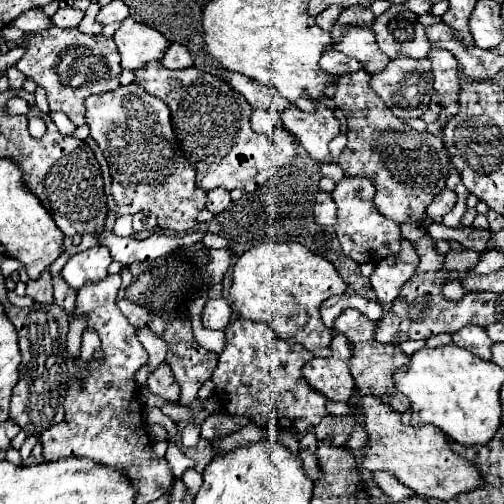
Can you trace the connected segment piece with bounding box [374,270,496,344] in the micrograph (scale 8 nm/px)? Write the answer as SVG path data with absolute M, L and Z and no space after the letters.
M440 270L440 272L416 274L412 280L408 280L402 286L396 302L392 302L388 312L380 318L380 322L374 322L376 324L374 338L378 342L398 344L404 340L426 340L428 336L438 332L452 334L466 324L476 324L486 328L488 324L496 322L496 310L494 310L496 294L474 292L474 294L464 294L460 302L450 302L442 296L442 284L446 278L448 278L448 272Z

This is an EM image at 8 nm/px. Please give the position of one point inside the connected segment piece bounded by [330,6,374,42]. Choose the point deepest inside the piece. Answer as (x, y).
(358, 16)

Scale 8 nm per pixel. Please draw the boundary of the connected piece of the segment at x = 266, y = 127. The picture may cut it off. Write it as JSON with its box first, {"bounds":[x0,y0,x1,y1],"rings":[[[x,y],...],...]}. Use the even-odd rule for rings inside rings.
{"bounds":[252,108,280,132],"rings":[[[256,108],[254,112],[252,112],[252,128],[256,130],[256,132],[272,132],[274,128],[278,128],[278,124],[280,124],[280,114],[278,112],[270,112],[270,110],[260,110],[260,108]]]}

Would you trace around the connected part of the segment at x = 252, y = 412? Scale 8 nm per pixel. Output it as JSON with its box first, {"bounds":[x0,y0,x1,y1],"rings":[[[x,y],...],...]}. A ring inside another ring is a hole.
{"bounds":[212,318,330,432],"rings":[[[236,318],[226,328],[226,348],[218,354],[218,366],[212,374],[224,410],[228,414],[246,416],[254,424],[256,418],[292,418],[296,432],[306,432],[320,424],[320,420],[330,414],[326,410],[328,398],[310,388],[302,378],[302,366],[308,358],[314,358],[310,350],[284,342],[270,326]]]}

